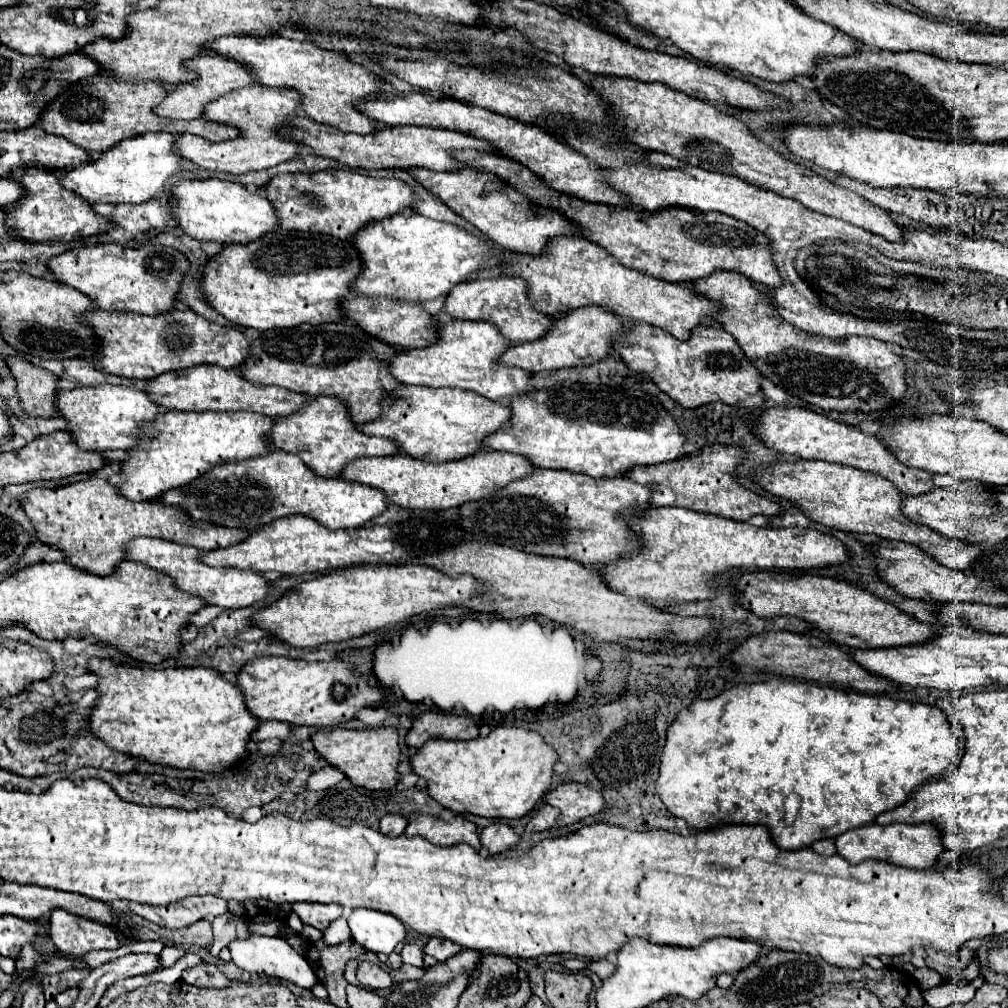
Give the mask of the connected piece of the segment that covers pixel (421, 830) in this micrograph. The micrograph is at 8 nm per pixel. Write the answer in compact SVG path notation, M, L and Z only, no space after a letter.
M418 816L406 826L404 832L408 838L422 836L436 846L454 846L454 844L470 844L474 850L480 850L480 838L476 824L468 822L464 816L454 816L444 822L436 816Z

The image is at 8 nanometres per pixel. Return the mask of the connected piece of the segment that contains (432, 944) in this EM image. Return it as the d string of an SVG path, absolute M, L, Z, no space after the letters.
M432 936L424 946L424 952L434 956L438 962L446 962L450 956L454 956L460 950L462 948L456 946L456 942L448 942L448 938L438 938L438 936Z

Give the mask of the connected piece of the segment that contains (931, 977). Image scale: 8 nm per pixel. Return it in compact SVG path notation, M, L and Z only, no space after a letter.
M927 967L917 969L914 978L922 990L933 988L942 983L942 977L936 971Z

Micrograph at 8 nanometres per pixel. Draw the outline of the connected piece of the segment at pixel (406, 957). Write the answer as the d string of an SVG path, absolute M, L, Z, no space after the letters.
M406 942L404 944L404 948L402 948L402 952L400 952L400 956L402 956L402 962L404 964L410 964L410 966L418 966L418 968L422 968L422 948L418 946L418 944L414 944L414 942Z

